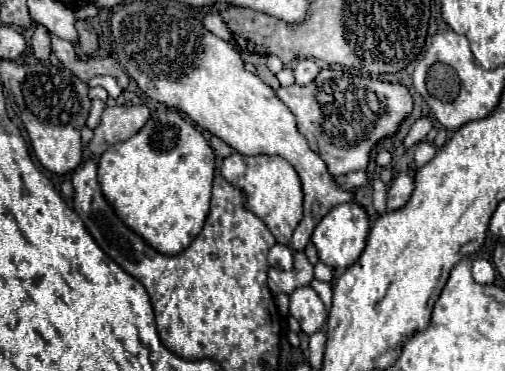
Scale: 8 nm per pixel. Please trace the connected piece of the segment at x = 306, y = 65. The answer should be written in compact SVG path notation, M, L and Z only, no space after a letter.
M306 58L306 60L296 62L296 66L294 66L294 78L296 78L296 84L300 84L300 86L310 84L310 82L316 78L318 72L320 72L320 66L318 66L312 58Z

